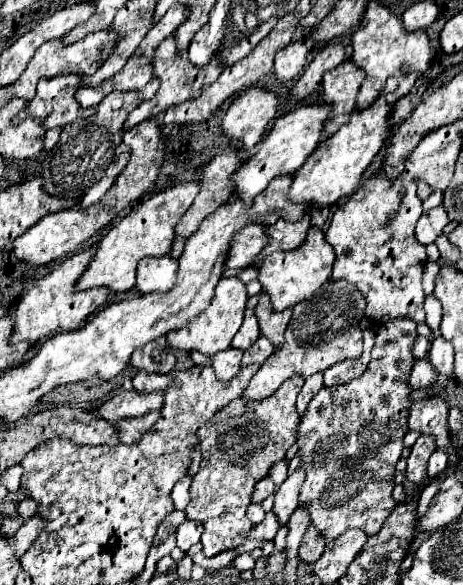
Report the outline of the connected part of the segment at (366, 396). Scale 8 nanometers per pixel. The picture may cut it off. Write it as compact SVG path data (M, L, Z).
M398 318L382 324L376 330L372 360L366 372L344 386L322 388L300 418L298 446L302 452L302 464L306 466L306 480L300 490L300 504L308 506L312 524L326 540L336 538L346 528L360 528L368 536L374 536L396 506L390 494L394 488L394 464L402 454L402 438L408 430L406 420L410 410L410 386L406 384L406 374L410 372L414 360L410 352L414 338L416 324L410 318Z

